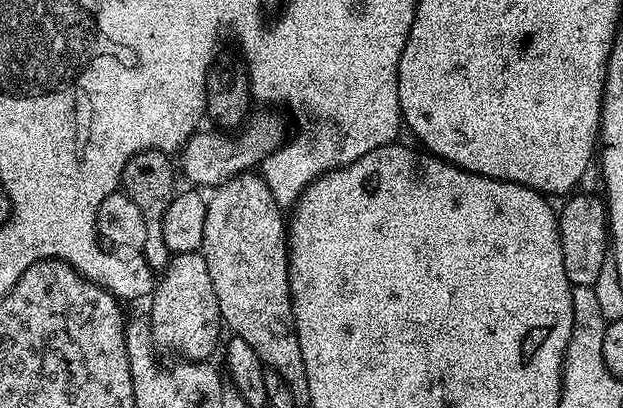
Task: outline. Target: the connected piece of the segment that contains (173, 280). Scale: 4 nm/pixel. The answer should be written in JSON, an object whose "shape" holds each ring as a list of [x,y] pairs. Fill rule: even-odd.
{"shape":[[[200,252],[177,253],[169,260],[168,268],[156,282],[150,304],[152,340],[161,350],[180,353],[176,355],[185,361],[208,361],[216,344],[218,349],[220,329],[222,333],[218,299],[214,295],[214,283],[210,283],[210,271],[206,271],[206,259]]]}

